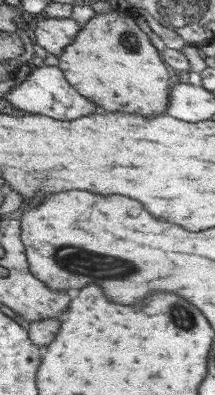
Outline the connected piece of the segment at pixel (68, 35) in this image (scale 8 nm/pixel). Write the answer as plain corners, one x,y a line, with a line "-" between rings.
70,17
66,19
46,18
37,22
35,39
48,52
62,56
66,46
74,43
83,25

